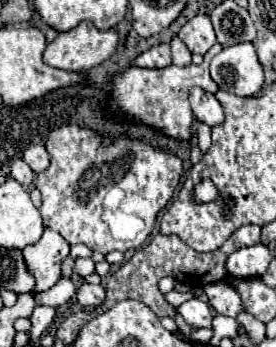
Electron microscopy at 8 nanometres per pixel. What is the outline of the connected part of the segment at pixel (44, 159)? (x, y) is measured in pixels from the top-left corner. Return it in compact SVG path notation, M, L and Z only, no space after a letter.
M29 143L23 153L21 153L21 159L35 171L35 173L41 173L49 167L49 155L45 151L43 145L35 145L35 143Z

